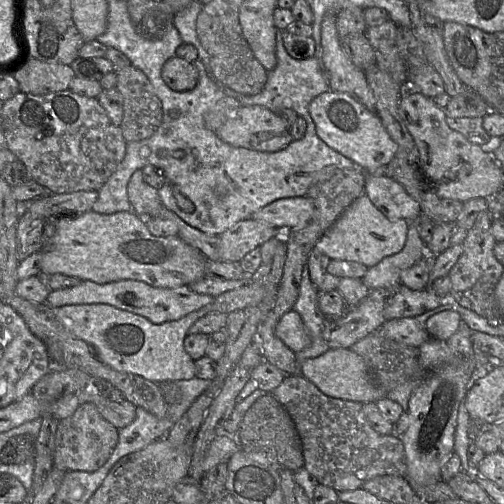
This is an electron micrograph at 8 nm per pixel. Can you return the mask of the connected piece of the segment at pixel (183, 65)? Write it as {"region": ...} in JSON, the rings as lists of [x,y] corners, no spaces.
{"region":[[[174,56],[163,64],[161,77],[171,90],[189,92],[198,82],[198,70],[193,62]]]}

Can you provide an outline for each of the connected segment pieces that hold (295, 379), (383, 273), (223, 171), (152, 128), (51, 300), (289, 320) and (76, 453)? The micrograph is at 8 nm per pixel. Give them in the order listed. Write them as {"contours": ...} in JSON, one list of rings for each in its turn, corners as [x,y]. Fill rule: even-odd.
{"contours":[[[[300,374],[286,375],[272,394],[291,416],[302,444],[304,467],[319,484],[336,492],[355,490],[376,476],[397,475],[407,478],[407,464],[401,437],[381,435],[367,421],[363,403],[333,398],[322,393]]],[[[409,224],[406,243],[397,254],[383,258],[369,267],[362,282],[370,289],[395,289],[400,283],[401,273],[426,255],[424,243],[414,224]]],[[[305,117],[305,121],[307,124],[306,124],[306,132],[305,132],[304,137],[300,140],[292,140],[291,143],[287,147],[285,147],[284,149],[279,150],[277,152],[260,152],[260,151],[250,150],[247,148],[234,147],[234,146],[227,144],[226,142],[222,141],[221,139],[219,139],[217,135],[215,136],[214,148],[212,148],[212,150],[207,150],[206,148],[202,148],[202,146],[199,146],[198,148],[195,148],[193,150],[191,149],[189,151],[175,150],[173,148],[175,146],[178,146],[178,143],[174,142],[174,135],[173,134],[175,134],[175,137],[176,137],[176,133],[172,133],[171,131],[169,131],[168,129],[165,128],[165,134],[161,135],[161,139],[158,142],[159,146],[147,147],[148,149],[151,149],[151,148],[152,149],[167,149],[170,152],[173,152],[173,156],[175,157],[175,158],[169,157],[168,160],[158,161],[158,163],[156,163],[156,167],[163,169],[163,171],[165,173],[166,180],[167,180],[164,183],[164,185],[158,190],[158,194],[159,194],[159,197],[160,197],[163,205],[166,208],[168,208],[169,210],[173,211],[180,219],[182,219],[185,223],[187,223],[191,227],[194,227],[207,235],[217,235],[218,236],[218,235],[222,234],[223,232],[225,232],[230,227],[232,227],[235,223],[237,223],[241,220],[250,218],[253,213],[255,213],[260,208],[266,206],[267,204],[269,204],[275,200],[278,200],[281,198],[288,198],[288,197],[306,196],[306,193],[308,192],[310,187],[312,187],[313,185],[320,183],[322,181],[328,180],[335,173],[336,170],[344,169],[344,168],[354,169],[354,168],[358,167],[352,160],[350,160],[349,158],[338,153],[334,149],[330,148],[328,145],[326,145],[318,137],[318,135],[316,133],[316,129],[315,129],[315,124],[314,124],[312,118]],[[170,184],[173,184],[176,187],[178,187],[180,192],[183,195],[185,195],[188,199],[190,199],[190,201],[192,201],[192,203],[195,206],[195,209],[192,213],[187,213],[187,212],[183,211],[178,206],[176,198],[173,195],[172,187]]],[[[130,65],[116,72],[116,89],[123,99],[120,125],[126,143],[151,137],[161,126],[163,110],[160,99],[145,74]]],[[[119,280],[105,284],[92,281],[81,281],[78,285],[52,290],[45,301],[45,305],[57,309],[66,305],[78,304],[108,304],[118,309],[125,310],[145,317],[154,324],[175,321],[187,314],[197,311],[212,302],[214,297],[206,294],[197,294],[189,286],[183,285],[176,288],[153,287],[139,280]]],[[[294,310],[285,312],[278,320],[275,335],[294,353],[311,344],[310,335],[301,316]]],[[[83,402],[71,417],[59,422],[55,440],[55,468],[65,472],[98,470],[107,462],[117,446],[118,431],[118,428],[103,418],[94,404]]]]}

